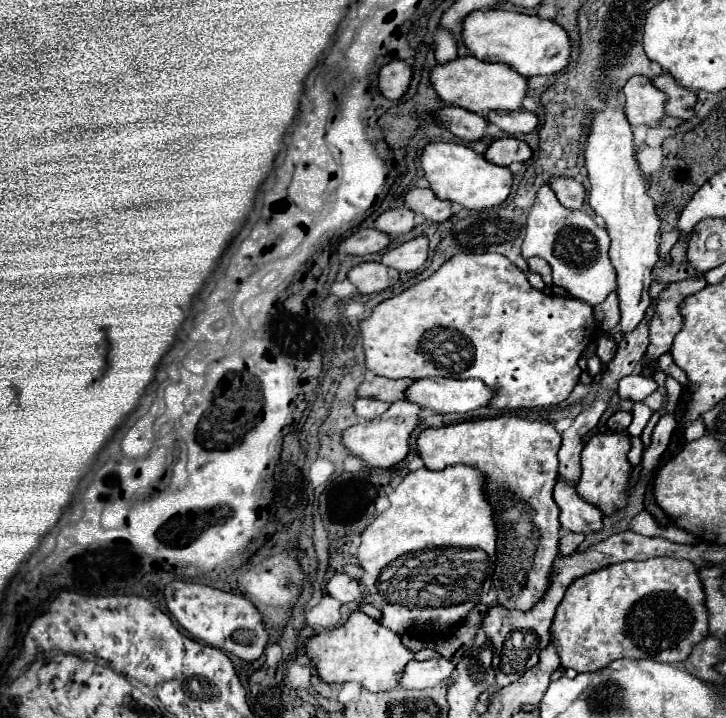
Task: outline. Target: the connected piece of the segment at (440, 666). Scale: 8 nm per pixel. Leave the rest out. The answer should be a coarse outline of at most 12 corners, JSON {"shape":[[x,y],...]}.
{"shape":[[444,657],[410,661],[400,677],[404,689],[428,689],[452,677]]}

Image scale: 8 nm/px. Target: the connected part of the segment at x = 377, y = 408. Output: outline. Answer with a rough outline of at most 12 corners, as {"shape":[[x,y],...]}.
{"shape":[[358,399],[356,415],[372,421],[390,405],[378,399]]}

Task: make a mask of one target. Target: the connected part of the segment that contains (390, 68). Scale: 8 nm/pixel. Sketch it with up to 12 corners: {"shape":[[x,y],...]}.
{"shape":[[394,59],[378,75],[386,99],[400,99],[412,81],[412,65]]}

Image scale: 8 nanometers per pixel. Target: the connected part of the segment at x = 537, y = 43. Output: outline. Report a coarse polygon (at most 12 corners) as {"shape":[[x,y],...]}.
{"shape":[[472,11],[470,55],[524,77],[560,73],[564,27],[516,11]]}

